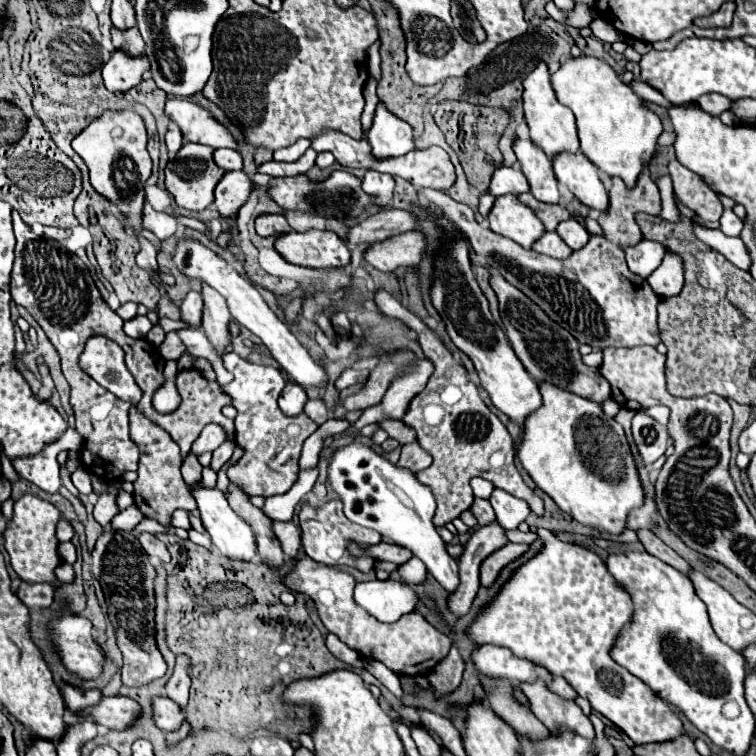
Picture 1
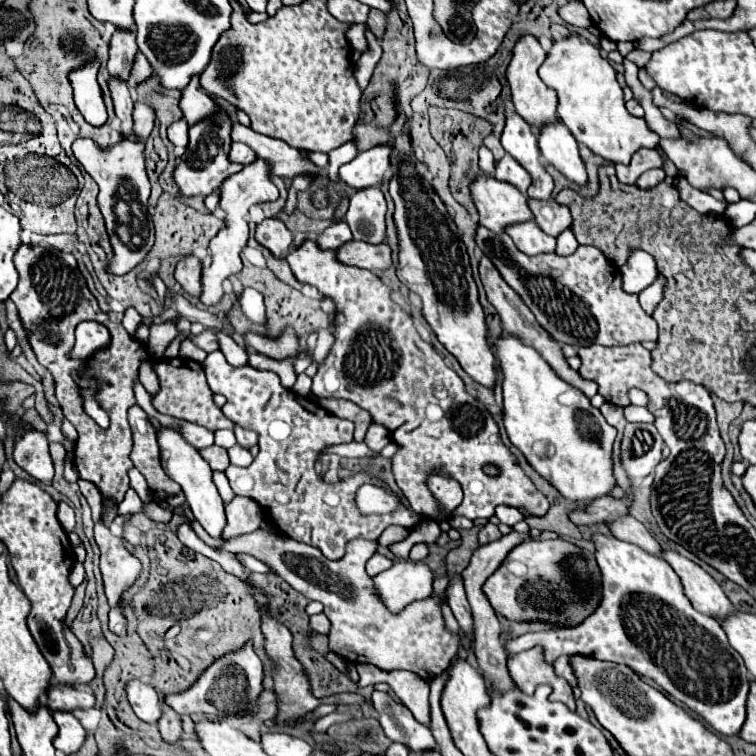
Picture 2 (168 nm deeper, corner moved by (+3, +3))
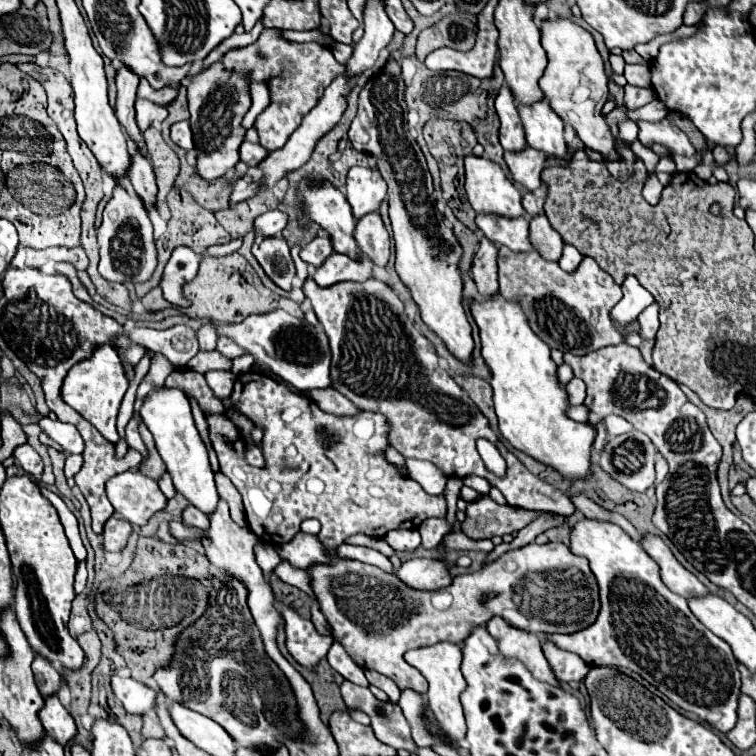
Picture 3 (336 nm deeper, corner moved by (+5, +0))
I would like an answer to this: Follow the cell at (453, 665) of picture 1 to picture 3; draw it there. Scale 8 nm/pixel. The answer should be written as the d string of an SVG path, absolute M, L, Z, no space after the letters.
M448 478L443 494L447 502L447 521L449 521L449 523L455 523L457 501L460 497L460 490L463 485L463 480L460 478Z

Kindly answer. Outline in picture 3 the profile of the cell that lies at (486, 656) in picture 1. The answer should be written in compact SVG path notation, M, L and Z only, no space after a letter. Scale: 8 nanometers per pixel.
M585 517L571 527L569 549L571 553L589 559L591 571L599 583L601 611L597 621L583 631L571 635L543 635L543 639L551 639L559 649L581 655L581 659L587 661L591 667L627 667L639 673L653 687L657 687L683 711L695 713L699 719L707 721L721 733L731 731L737 723L737 699L741 695L737 659L733 657L731 647L723 639L707 631L703 623L695 619L687 605L687 599L675 595L663 585L659 577L659 567L643 551L643 547L633 541L619 525Z

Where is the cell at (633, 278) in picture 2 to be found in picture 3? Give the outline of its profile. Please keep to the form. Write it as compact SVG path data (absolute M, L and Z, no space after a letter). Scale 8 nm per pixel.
M629 275L625 279L625 283L621 285L621 289L623 289L623 299L611 309L611 319L613 319L615 327L619 327L619 331L623 335L623 343L639 347L643 341L637 335L627 333L625 327L631 325L633 321L637 321L639 313L653 303L653 297L651 297L651 293L647 289L643 289L637 283L637 279L633 275Z

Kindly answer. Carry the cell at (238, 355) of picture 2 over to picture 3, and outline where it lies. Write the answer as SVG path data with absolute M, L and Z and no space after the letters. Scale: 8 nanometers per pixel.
M249 353L243 355L243 357L239 357L239 359L233 359L231 373L235 373L235 375L243 375L243 373L247 373L247 371L251 369L253 363L255 363L255 359L253 359Z

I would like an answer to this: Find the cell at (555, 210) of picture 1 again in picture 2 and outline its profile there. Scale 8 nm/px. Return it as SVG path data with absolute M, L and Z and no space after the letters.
M553 198L551 200L527 200L535 222L543 232L549 236L559 236L565 228L571 226L571 212L563 204L557 204Z

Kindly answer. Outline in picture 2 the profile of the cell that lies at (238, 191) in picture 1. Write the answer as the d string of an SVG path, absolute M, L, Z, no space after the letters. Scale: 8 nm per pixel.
M255 160L249 166L245 166L241 172L223 180L219 206L225 210L225 226L211 240L211 244L207 248L207 256L201 260L201 264L203 264L203 274L201 274L203 294L199 298L201 304L205 304L207 308L217 306L223 298L223 280L241 270L239 254L249 240L249 228L247 228L247 220L245 220L249 208L255 204L263 204L263 202L275 202L277 198L279 198L279 190L269 180L269 166L263 160Z

